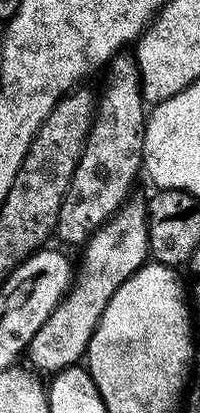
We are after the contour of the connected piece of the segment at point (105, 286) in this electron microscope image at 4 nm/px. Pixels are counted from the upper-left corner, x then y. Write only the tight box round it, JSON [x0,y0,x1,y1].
[27,201,148,374]

